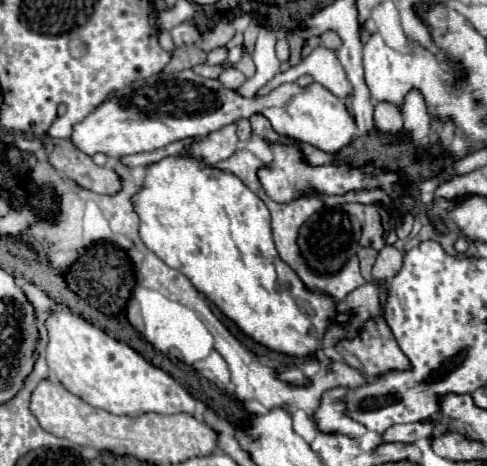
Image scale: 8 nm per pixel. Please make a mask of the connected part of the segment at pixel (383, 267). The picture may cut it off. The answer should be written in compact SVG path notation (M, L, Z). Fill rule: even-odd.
M385 245L379 251L379 257L373 265L373 277L375 279L391 279L401 269L401 263L403 263L403 253L397 251L393 245Z

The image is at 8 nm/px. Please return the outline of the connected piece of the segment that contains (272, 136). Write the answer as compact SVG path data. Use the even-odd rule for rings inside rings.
M255 115L249 121L251 121L251 131L253 131L251 135L253 137L261 137L267 143L279 143L279 135L271 129L271 125L269 125L269 121L265 117Z

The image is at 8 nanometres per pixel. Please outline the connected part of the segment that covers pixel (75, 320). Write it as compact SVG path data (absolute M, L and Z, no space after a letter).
M55 303L49 309L49 319L45 321L47 327L47 367L51 371L51 375L65 387L69 389L73 395L81 397L83 401L87 401L93 407L105 409L113 415L141 415L141 413L161 413L161 415L173 415L179 411L185 413L195 413L195 399L185 393L185 389L165 371L153 367L151 363L147 363L137 351L133 351L129 345L119 343L115 339L111 339L103 329L97 329L95 325L87 323L83 317L69 313L65 309L65 305Z

